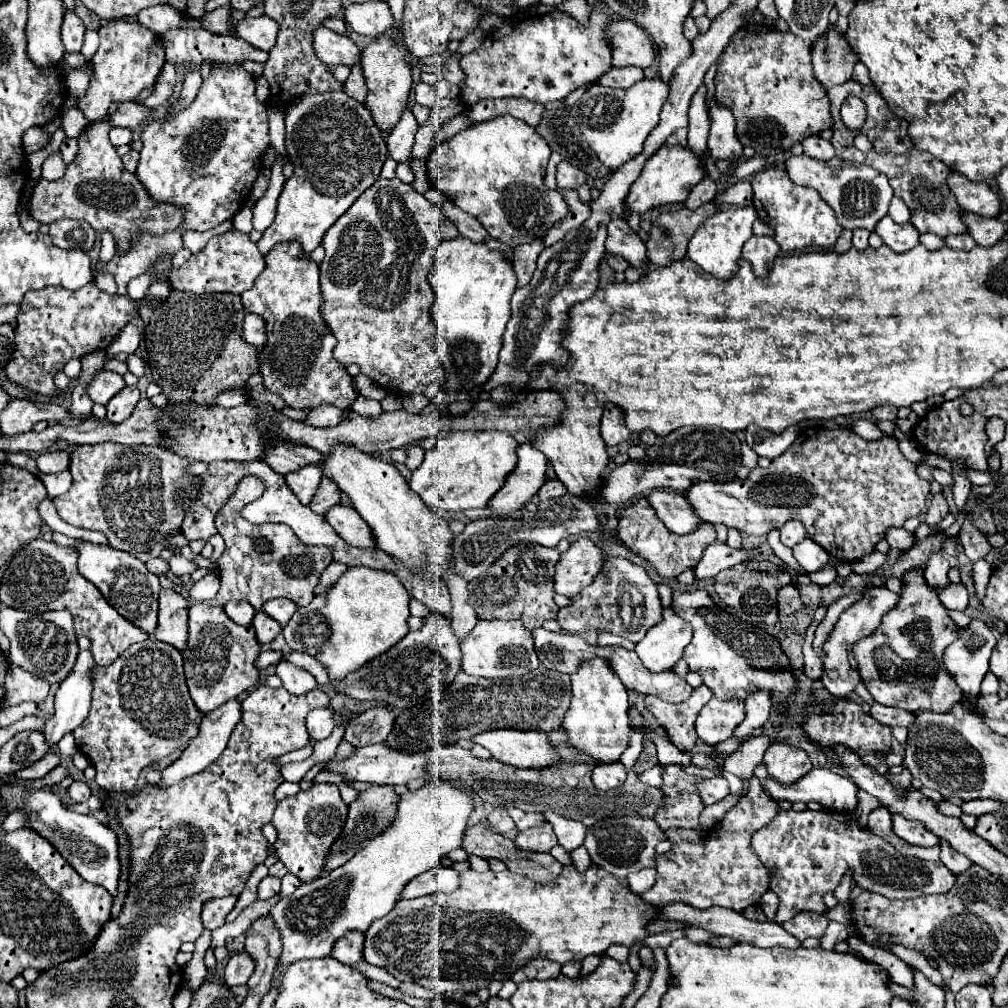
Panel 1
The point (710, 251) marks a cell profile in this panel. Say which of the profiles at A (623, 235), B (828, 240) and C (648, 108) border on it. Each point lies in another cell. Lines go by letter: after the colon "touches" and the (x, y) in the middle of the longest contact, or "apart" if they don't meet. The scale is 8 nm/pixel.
A: apart
B: touches (755, 211)
C: apart

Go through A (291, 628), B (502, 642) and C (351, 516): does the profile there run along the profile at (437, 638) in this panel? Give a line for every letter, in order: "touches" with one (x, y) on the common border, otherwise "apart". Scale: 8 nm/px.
A: touches (371, 658)
B: touches (461, 655)
C: apart

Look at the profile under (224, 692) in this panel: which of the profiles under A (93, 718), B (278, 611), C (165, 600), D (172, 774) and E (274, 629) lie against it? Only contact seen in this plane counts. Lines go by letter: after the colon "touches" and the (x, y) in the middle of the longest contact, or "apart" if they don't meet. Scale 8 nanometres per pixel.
A: touches (187, 686)
B: apart
C: touches (187, 628)
D: touches (219, 706)
E: touches (255, 634)

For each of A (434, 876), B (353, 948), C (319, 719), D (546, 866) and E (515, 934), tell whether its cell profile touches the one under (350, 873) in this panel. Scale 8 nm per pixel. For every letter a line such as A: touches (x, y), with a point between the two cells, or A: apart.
A: touches (416, 876)
B: touches (344, 934)
C: apart
D: touches (462, 836)
E: touches (382, 916)

